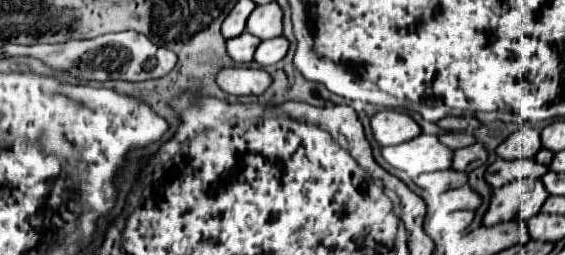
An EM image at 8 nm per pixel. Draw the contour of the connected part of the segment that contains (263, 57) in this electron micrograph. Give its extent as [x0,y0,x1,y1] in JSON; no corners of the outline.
[255,36,289,66]

